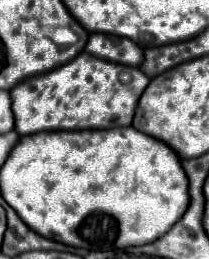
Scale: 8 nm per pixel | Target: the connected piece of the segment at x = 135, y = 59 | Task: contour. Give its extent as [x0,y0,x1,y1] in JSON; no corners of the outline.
[85,32,143,66]

